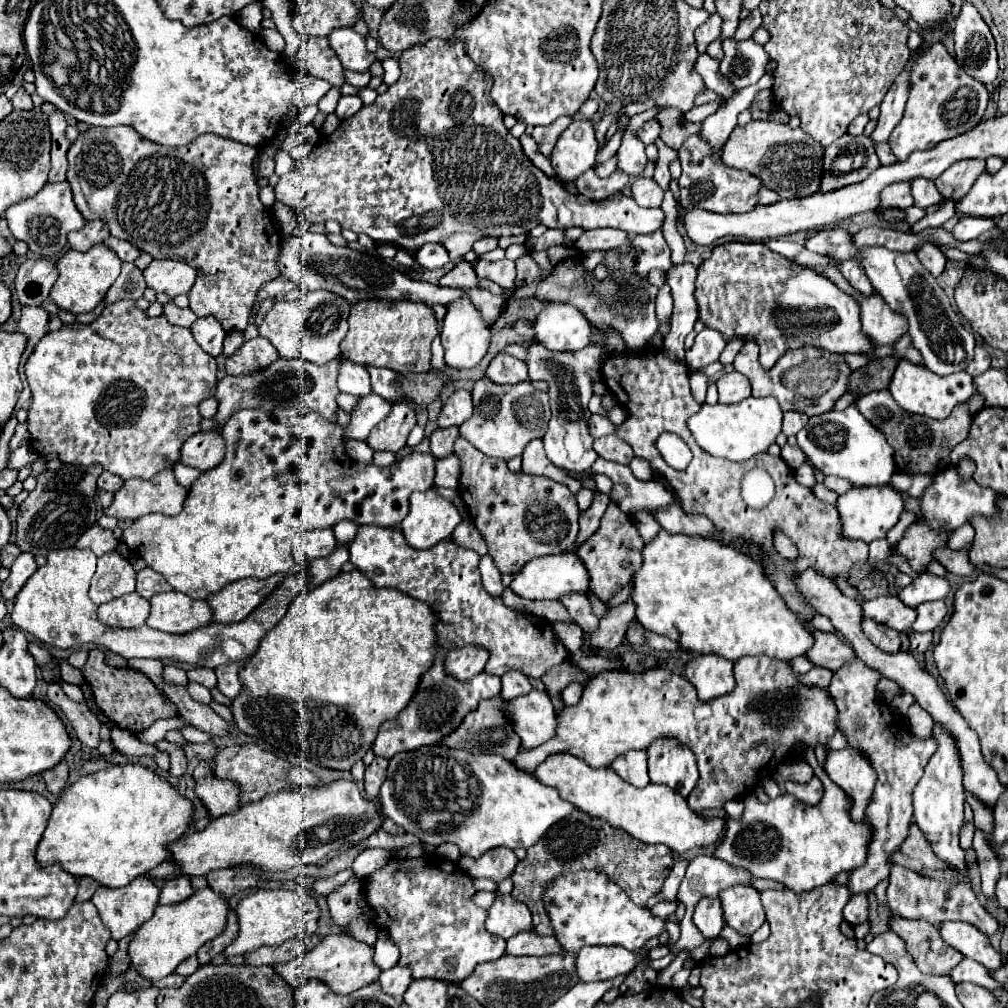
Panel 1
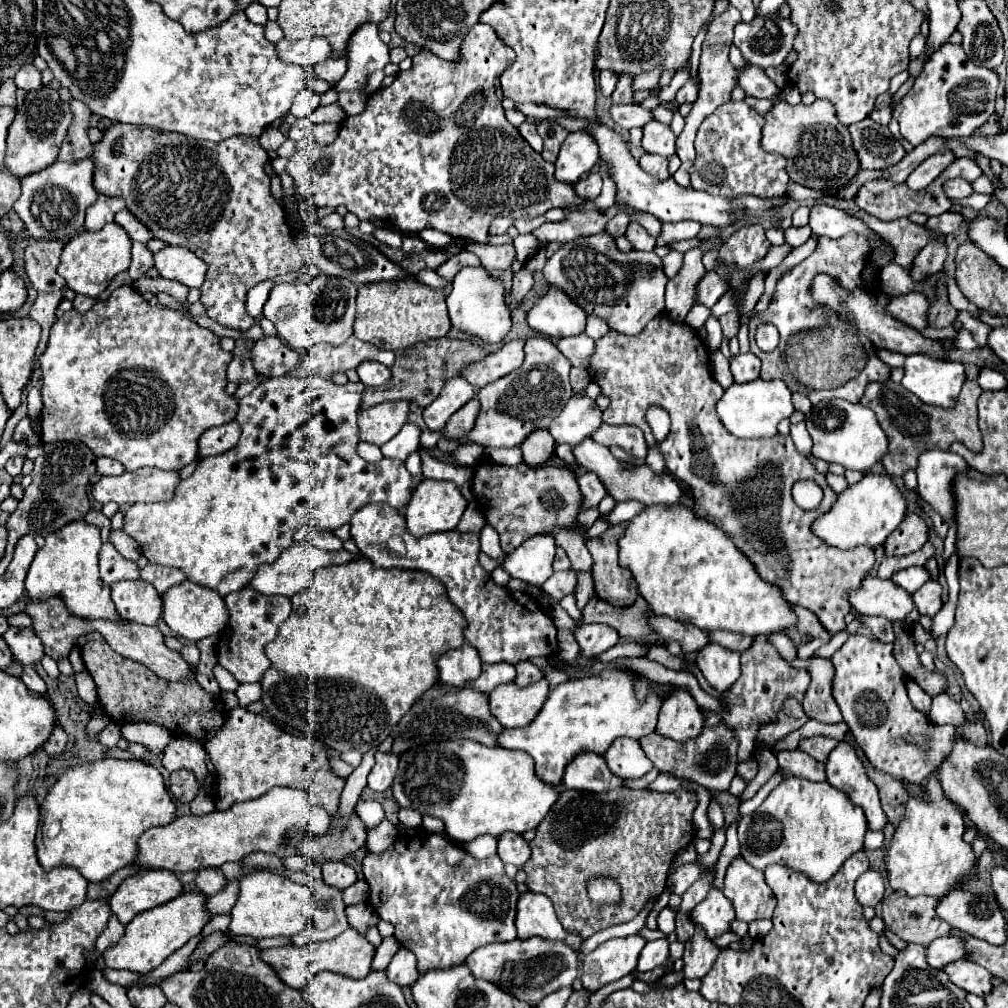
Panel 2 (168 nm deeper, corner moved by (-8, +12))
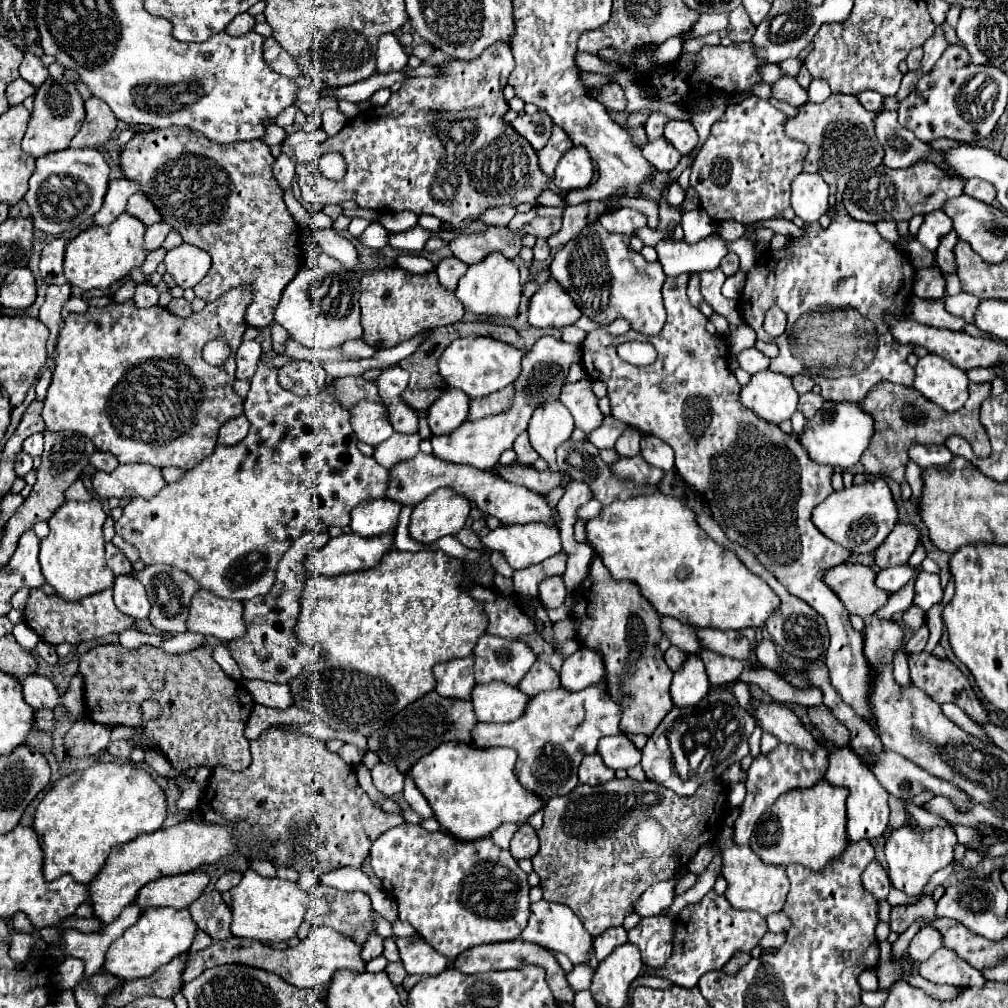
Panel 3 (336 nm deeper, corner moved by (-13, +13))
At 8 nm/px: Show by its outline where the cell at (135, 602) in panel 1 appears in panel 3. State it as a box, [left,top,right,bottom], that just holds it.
[114,576,150,618]

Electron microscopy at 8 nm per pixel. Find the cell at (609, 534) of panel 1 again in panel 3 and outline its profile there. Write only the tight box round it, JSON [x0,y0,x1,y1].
[572,558,674,738]

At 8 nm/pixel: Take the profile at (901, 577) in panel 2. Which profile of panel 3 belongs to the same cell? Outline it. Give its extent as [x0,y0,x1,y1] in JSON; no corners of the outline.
[876,564,914,594]

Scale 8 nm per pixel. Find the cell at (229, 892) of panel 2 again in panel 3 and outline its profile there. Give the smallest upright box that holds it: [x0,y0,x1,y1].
[188,890,232,940]

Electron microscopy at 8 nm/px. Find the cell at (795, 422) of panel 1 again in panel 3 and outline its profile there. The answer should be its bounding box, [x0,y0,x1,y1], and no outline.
[792,374,812,394]

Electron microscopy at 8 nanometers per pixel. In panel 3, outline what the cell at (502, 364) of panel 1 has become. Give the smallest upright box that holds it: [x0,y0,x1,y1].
[438,334,524,400]

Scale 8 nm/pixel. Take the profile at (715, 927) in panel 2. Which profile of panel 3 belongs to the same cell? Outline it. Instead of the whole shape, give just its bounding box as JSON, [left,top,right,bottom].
[646,890,768,988]

